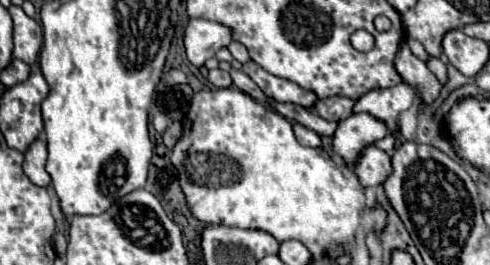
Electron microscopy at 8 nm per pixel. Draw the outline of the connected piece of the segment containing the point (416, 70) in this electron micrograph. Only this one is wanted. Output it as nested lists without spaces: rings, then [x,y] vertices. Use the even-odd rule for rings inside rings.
[[[406,39],[402,41],[402,45],[400,45],[398,53],[396,53],[394,69],[412,87],[420,87],[424,101],[434,101],[438,97],[438,93],[440,93],[440,81],[430,73],[430,69],[426,67],[426,63],[422,59],[418,59],[410,51]]]

